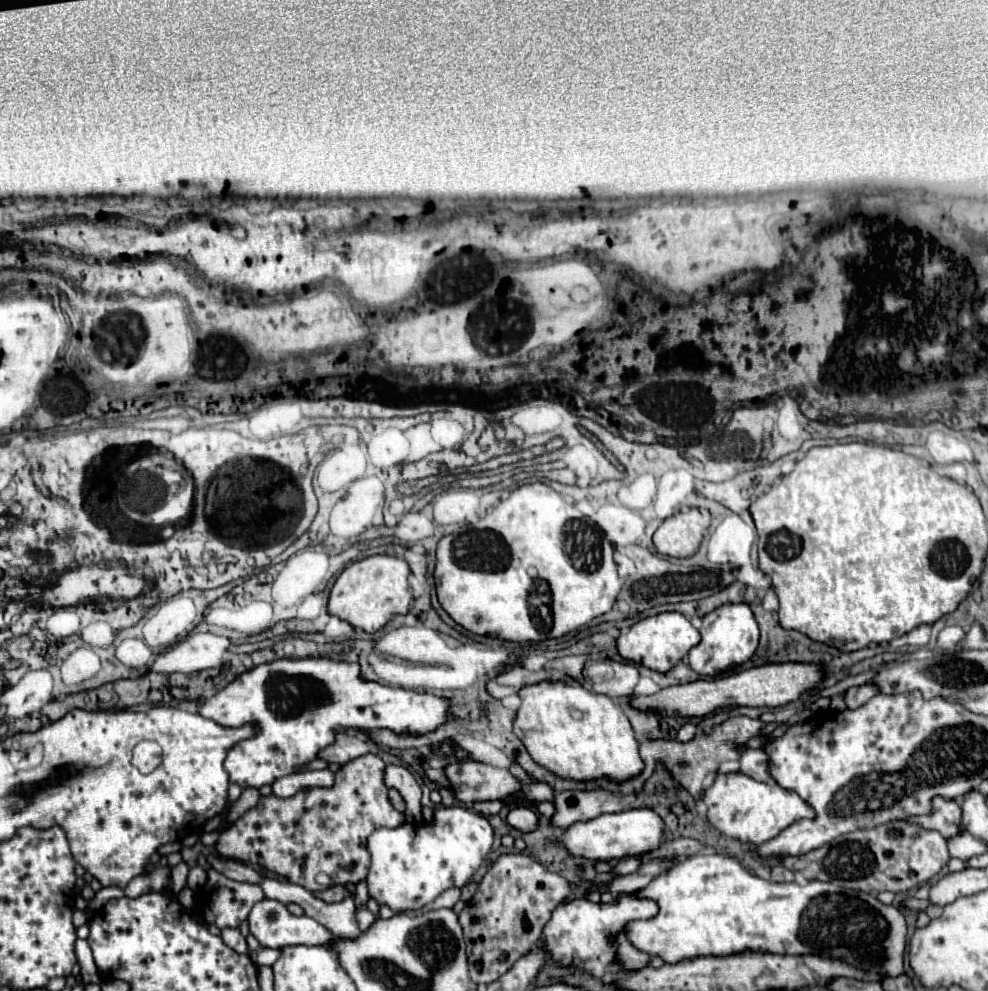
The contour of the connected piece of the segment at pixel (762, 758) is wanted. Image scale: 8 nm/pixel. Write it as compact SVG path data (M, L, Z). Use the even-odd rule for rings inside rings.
M763 748L759 750L745 750L741 754L741 768L739 772L755 778L757 782L771 782L771 770L769 770L769 756Z

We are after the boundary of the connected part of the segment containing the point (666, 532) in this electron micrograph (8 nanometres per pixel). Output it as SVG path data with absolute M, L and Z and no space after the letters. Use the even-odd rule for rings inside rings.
M689 508L667 518L657 532L653 542L659 554L671 558L693 556L711 524L711 514L701 508Z

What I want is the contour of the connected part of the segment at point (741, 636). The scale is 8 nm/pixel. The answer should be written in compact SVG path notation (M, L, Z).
M723 604L713 612L703 616L701 642L689 650L689 666L699 676L717 676L719 672L729 670L747 662L759 644L759 626L747 604Z

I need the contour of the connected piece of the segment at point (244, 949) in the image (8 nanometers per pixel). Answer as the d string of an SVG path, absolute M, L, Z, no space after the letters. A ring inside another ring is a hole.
M223 928L221 938L227 946L231 946L231 950L239 954L249 954L249 946L245 942L245 936L239 932L239 928Z

